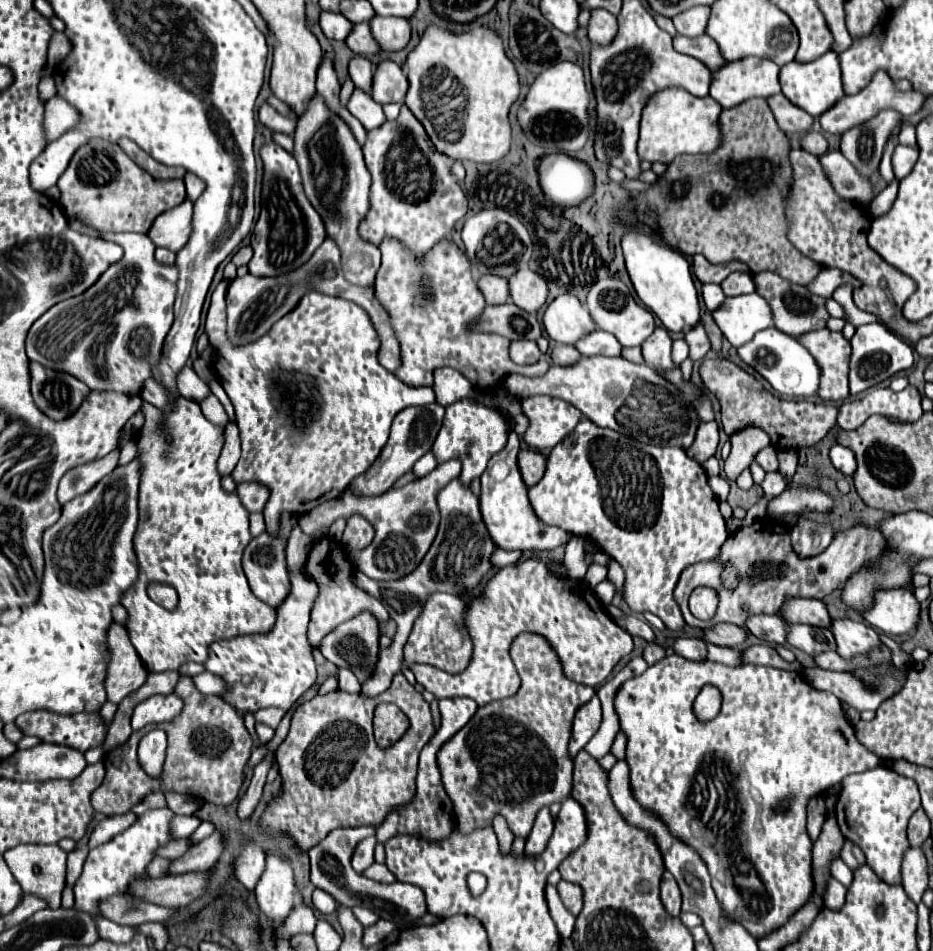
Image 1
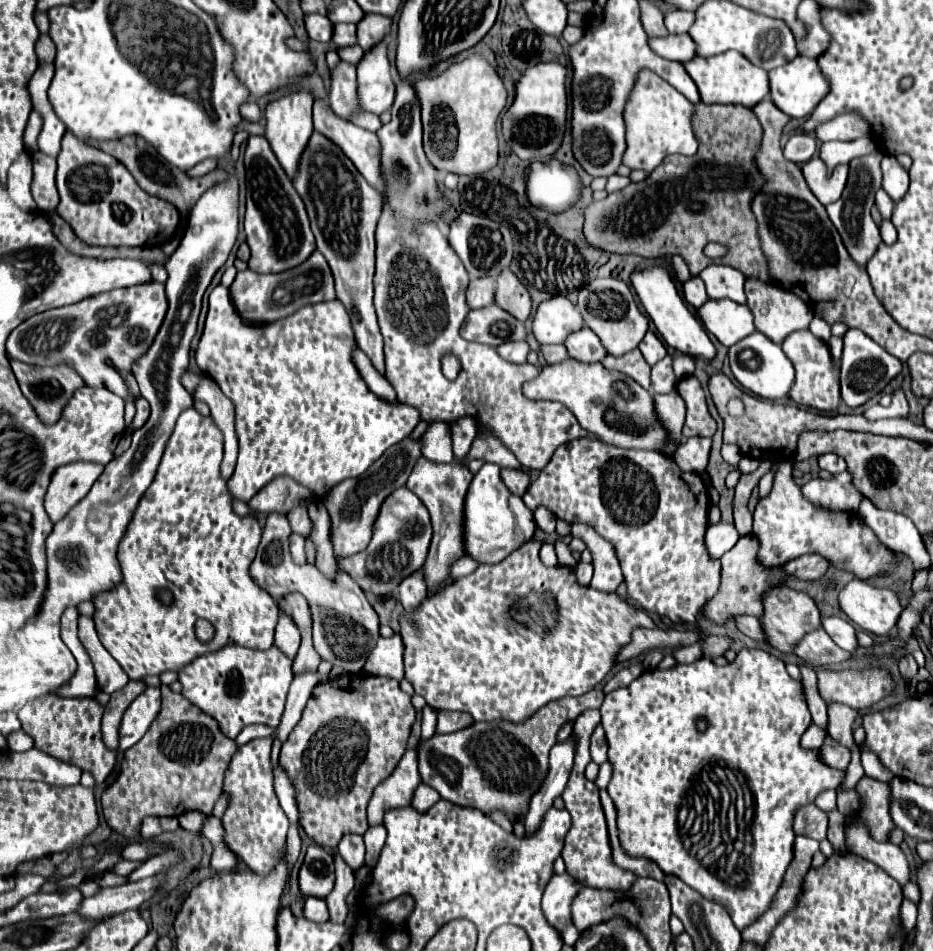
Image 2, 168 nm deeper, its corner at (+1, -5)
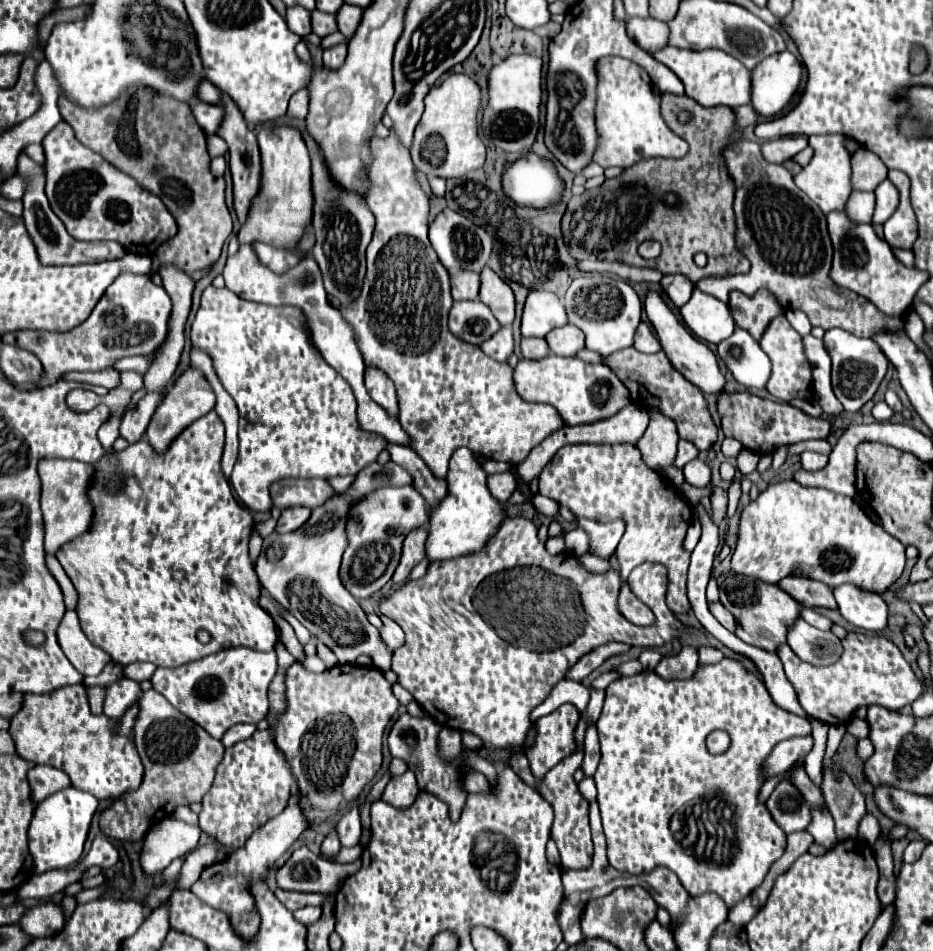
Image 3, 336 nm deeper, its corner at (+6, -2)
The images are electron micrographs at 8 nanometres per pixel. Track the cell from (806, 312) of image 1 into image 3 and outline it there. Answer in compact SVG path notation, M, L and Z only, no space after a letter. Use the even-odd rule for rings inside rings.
M759 289L757 297L749 297L745 293L739 291L731 291L729 297L729 309L733 315L733 321L739 329L745 329L747 333L751 333L751 337L755 337L759 341L759 337L763 335L763 331L767 329L769 321L777 315L781 315L781 305L775 299L775 295L771 295L767 289Z

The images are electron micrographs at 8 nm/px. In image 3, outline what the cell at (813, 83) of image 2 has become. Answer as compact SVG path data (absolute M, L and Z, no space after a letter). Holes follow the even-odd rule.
M789 51L765 57L751 71L751 105L763 117L773 117L779 113L801 83L801 63Z

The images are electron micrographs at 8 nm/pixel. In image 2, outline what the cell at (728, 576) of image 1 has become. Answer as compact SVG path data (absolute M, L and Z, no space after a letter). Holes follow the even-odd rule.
M584 436L554 452L552 460L542 468L522 500L530 510L544 506L568 524L584 522L614 544L624 572L628 600L634 600L638 608L650 614L666 616L674 624L694 624L702 604L720 590L720 560L708 554L704 540L710 506L708 490L698 474L682 472L672 456L650 450L626 450Z

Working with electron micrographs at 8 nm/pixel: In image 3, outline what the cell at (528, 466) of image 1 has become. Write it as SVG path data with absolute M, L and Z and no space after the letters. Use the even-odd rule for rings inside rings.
M511 471L509 473L497 473L497 475L489 475L487 477L487 487L489 487L491 495L499 503L503 503L503 501L507 501L511 497L511 493L515 491L515 485L517 485L517 481L515 481L515 477L513 477Z

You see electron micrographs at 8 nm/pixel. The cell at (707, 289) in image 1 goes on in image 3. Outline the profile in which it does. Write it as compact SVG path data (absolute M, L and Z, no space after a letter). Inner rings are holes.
M663 275L661 289L667 293L671 303L675 307L679 307L679 305L683 305L683 301L689 301L691 291L693 291L693 283L683 275Z

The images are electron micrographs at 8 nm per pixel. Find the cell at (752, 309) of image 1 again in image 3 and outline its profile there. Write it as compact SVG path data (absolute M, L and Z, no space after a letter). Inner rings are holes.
M697 287L693 289L691 299L679 309L679 313L683 317L683 323L693 331L693 335L701 341L707 341L707 343L721 343L723 339L727 339L735 331L735 323L733 323L733 317L731 317L727 303L721 303L719 299L699 291Z

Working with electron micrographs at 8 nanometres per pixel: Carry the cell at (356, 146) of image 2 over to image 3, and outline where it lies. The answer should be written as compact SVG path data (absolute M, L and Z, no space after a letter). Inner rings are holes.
M395 135L385 141L371 141L371 149L373 163L369 169L371 189L367 205L375 215L375 233L367 247L367 275L363 289L359 297L341 311L341 317L355 329L355 341L363 353L365 367L381 369L395 383L399 421L411 437L409 447L425 461L435 477L443 479L447 475L447 463L459 447L467 447L485 459L519 465L533 447L541 445L545 437L563 427L563 419L551 405L537 405L519 399L513 385L513 369L507 363L483 355L479 347L457 339L449 331L447 315L453 305L449 275L427 239L429 199L415 179L409 149L403 149Z

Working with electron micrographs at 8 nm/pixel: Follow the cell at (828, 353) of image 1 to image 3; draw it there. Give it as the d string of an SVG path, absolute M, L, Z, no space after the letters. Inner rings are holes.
M779 315L771 319L771 325L759 339L761 349L771 357L771 381L767 381L767 391L781 399L781 401L791 401L791 399L809 399L813 397L813 379L811 379L811 365L805 359L803 345L801 345L801 335L789 325L789 321Z

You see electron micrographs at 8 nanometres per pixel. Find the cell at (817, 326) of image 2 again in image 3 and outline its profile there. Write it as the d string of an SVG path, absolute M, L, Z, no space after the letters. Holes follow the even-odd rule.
M785 311L785 317L787 317L787 321L791 323L791 327L799 333L799 335L809 335L811 333L811 323L809 323L809 319L807 319L807 315L805 313L801 313L801 311Z

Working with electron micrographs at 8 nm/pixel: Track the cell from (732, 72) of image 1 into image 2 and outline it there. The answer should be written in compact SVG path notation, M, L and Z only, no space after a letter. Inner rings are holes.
M734 50L712 56L712 58L698 56L696 60L686 62L684 66L690 78L696 82L704 104L742 104L752 108L770 94L768 72L764 68L750 64L748 58L744 58L740 52L734 52Z

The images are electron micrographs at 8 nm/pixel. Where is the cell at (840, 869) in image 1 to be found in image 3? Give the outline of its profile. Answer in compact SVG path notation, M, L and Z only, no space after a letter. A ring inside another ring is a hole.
M819 807L811 809L811 825L807 827L807 831L813 835L813 839L817 843L821 843L825 847L833 847L837 843L833 817L825 809L819 809Z

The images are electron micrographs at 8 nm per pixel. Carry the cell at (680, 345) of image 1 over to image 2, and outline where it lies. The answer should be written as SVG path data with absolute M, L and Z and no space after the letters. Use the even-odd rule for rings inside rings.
M668 354L664 360L652 366L652 390L654 392L672 392L678 384L678 378L672 370L672 356Z

